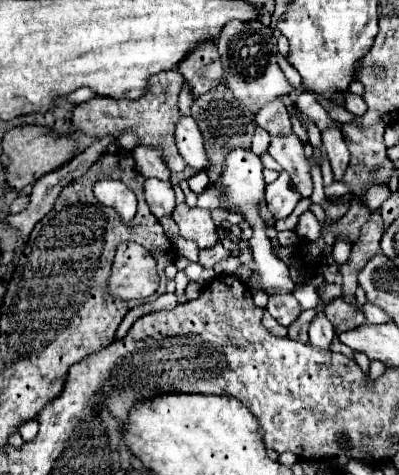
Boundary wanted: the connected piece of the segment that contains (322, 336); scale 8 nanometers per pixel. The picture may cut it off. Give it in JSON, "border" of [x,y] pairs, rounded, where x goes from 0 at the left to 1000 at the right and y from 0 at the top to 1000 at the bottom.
{"border":[[[797,634],[792,655],[797,655],[797,659],[792,659],[787,676],[777,680],[777,722],[782,722],[782,726],[797,726],[797,731],[807,731],[807,735],[822,735],[822,726],[827,726],[827,718],[837,714],[842,701],[837,701],[832,680],[817,672],[807,634]]]}

